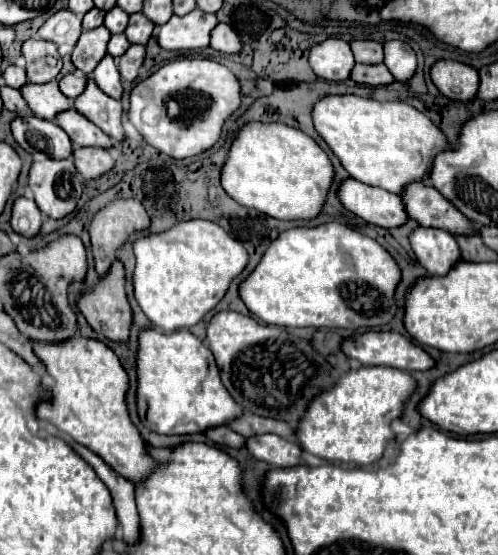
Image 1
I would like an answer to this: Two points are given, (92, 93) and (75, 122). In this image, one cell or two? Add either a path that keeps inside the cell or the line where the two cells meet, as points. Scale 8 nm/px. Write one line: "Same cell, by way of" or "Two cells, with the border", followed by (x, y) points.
Two cells, with the border (74, 108), (83, 117), (86, 117), (91, 123), (102, 129), (115, 143)

